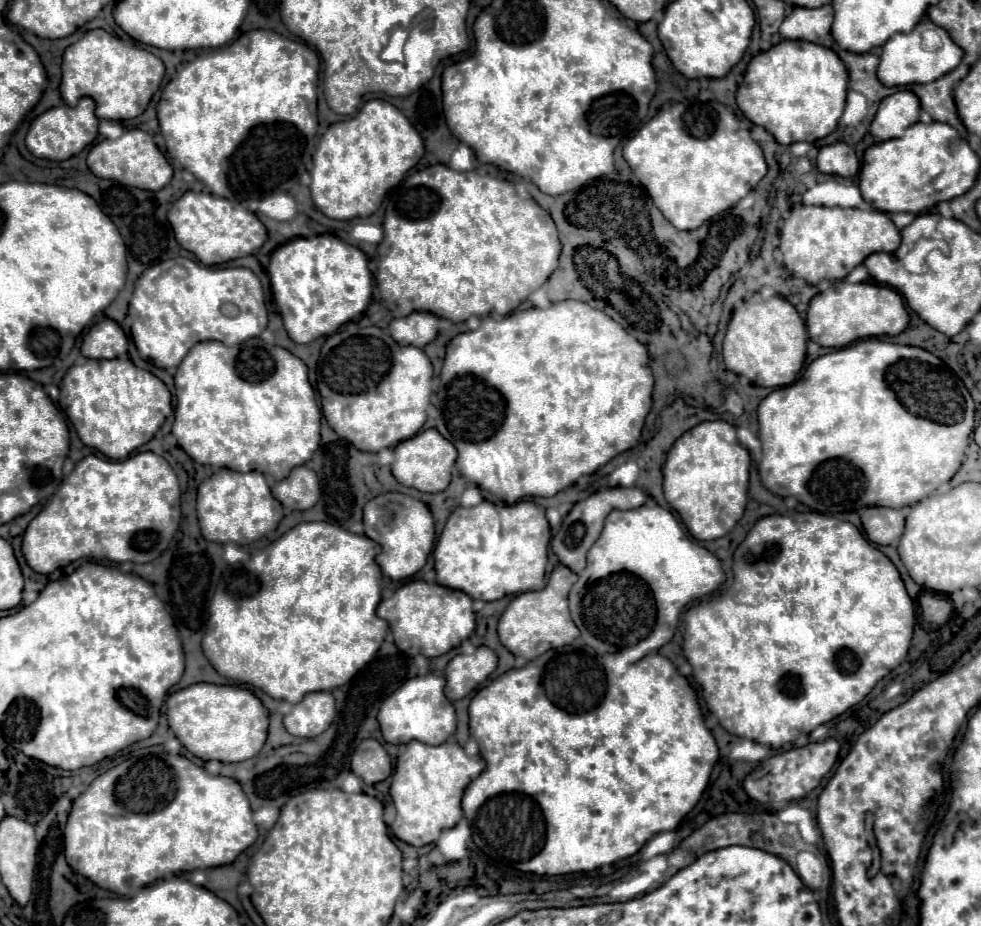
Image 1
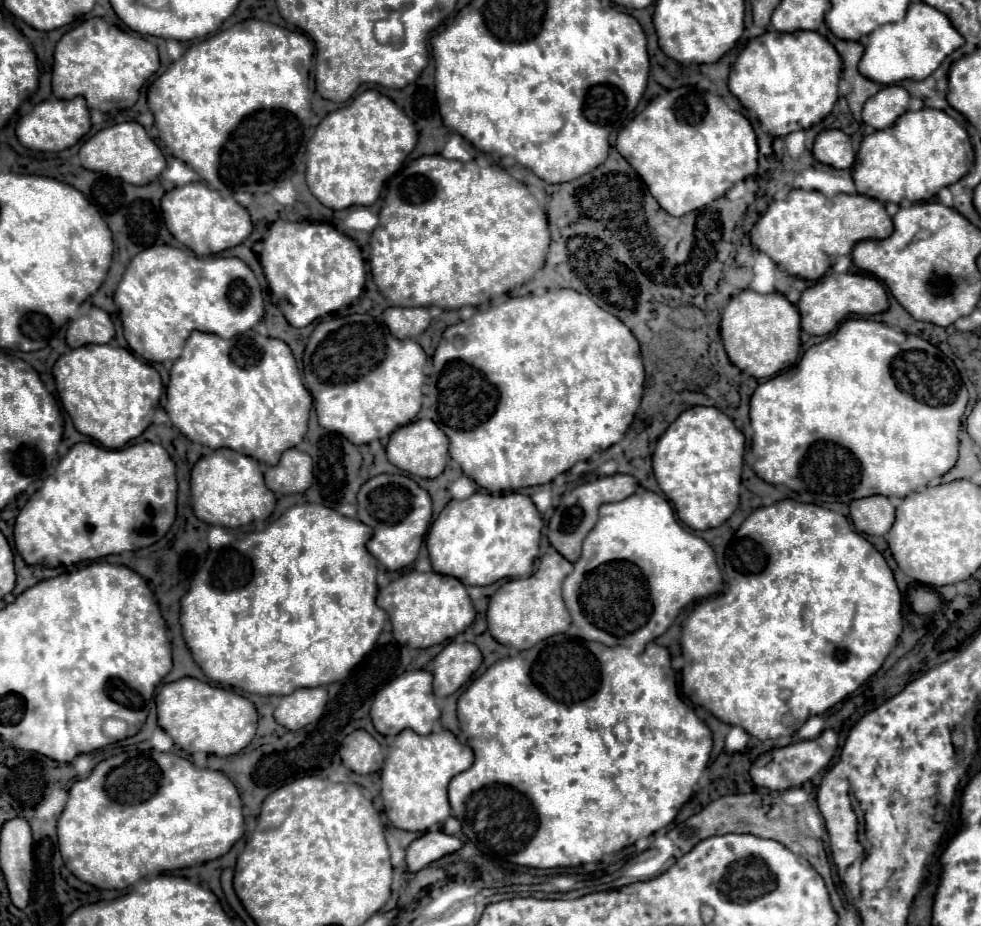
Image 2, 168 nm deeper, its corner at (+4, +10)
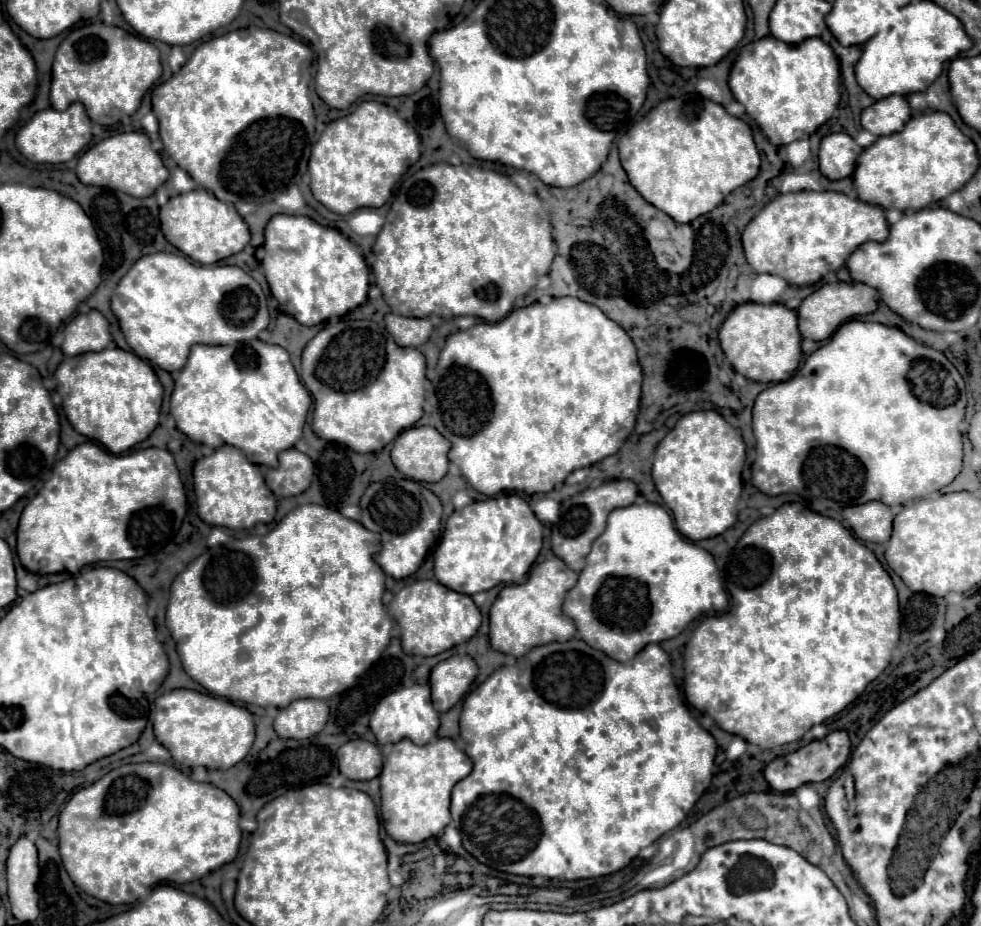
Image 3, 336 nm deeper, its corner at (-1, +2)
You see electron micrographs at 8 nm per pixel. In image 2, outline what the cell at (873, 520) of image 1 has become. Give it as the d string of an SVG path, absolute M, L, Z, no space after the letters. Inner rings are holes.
M868 496L850 502L850 518L858 532L884 536L894 524L894 506L886 496Z

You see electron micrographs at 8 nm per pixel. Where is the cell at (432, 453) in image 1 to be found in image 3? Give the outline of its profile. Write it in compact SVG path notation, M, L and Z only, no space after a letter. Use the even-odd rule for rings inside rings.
M413 426L403 430L403 434L399 434L399 438L395 440L391 450L391 460L395 468L401 474L405 474L405 478L411 478L417 482L439 482L447 474L449 450L451 450L451 444L433 426Z

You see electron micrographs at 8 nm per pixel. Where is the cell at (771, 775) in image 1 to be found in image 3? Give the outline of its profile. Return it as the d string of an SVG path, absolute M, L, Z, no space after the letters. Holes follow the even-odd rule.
M835 730L831 734L827 734L823 740L815 740L809 742L807 746L799 748L793 754L785 754L775 758L773 762L767 764L765 768L765 780L769 782L769 786L775 792L793 792L795 788L799 788L801 784L809 784L809 782L823 782L827 778L831 778L849 758L851 752L851 744L849 744L849 736L845 730Z

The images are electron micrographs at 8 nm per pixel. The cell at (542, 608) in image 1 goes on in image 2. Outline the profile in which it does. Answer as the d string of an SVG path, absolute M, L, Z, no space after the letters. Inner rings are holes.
M548 552L540 558L538 570L532 576L508 580L506 584L502 584L490 598L490 606L486 612L492 638L516 650L528 650L544 638L564 634L570 626L570 614L562 600L562 582L566 574L570 574L570 570L572 564L566 558L562 558L558 552Z

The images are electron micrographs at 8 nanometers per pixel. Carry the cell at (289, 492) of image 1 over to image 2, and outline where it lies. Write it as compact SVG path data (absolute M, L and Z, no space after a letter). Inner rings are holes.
M288 448L276 466L264 470L266 486L280 494L298 494L312 484L312 458L298 448Z

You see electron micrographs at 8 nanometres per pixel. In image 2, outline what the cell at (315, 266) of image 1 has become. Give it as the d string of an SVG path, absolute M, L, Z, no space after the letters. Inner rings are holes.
M274 220L264 238L260 264L268 280L271 301L296 328L304 328L352 304L364 290L366 266L358 244L326 222Z

